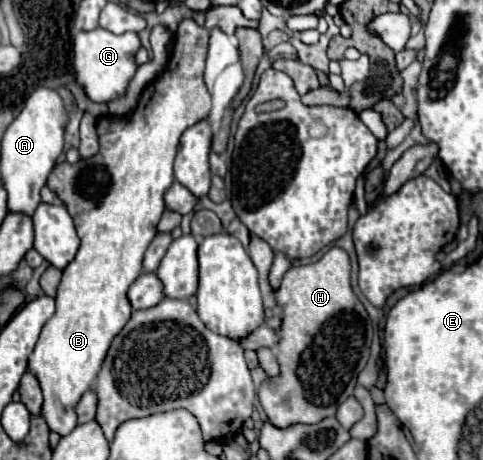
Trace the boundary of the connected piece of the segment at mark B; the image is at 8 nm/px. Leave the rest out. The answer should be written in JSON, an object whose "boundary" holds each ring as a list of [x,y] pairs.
{"boundary":[[[191,19],[181,21],[175,33],[175,43],[167,69],[159,79],[155,79],[151,85],[145,87],[139,105],[131,113],[131,117],[99,119],[97,123],[101,143],[99,153],[93,159],[79,161],[75,165],[61,163],[53,169],[53,173],[47,179],[47,185],[57,193],[57,197],[63,201],[69,215],[73,217],[77,235],[81,239],[75,259],[63,269],[63,277],[55,295],[57,311],[43,325],[35,351],[29,359],[29,369],[39,379],[45,399],[41,415],[45,417],[49,429],[57,431],[59,435],[67,435],[75,429],[77,419],[73,407],[81,399],[81,395],[91,389],[103,363],[103,355],[111,345],[111,339],[123,329],[123,325],[131,317],[131,305],[127,303],[127,289],[141,275],[143,253],[157,235],[155,225],[159,223],[165,211],[163,193],[173,183],[173,159],[179,145],[179,137],[187,127],[209,117],[211,95],[203,83],[207,41],[209,41],[207,29],[199,27]]]}

